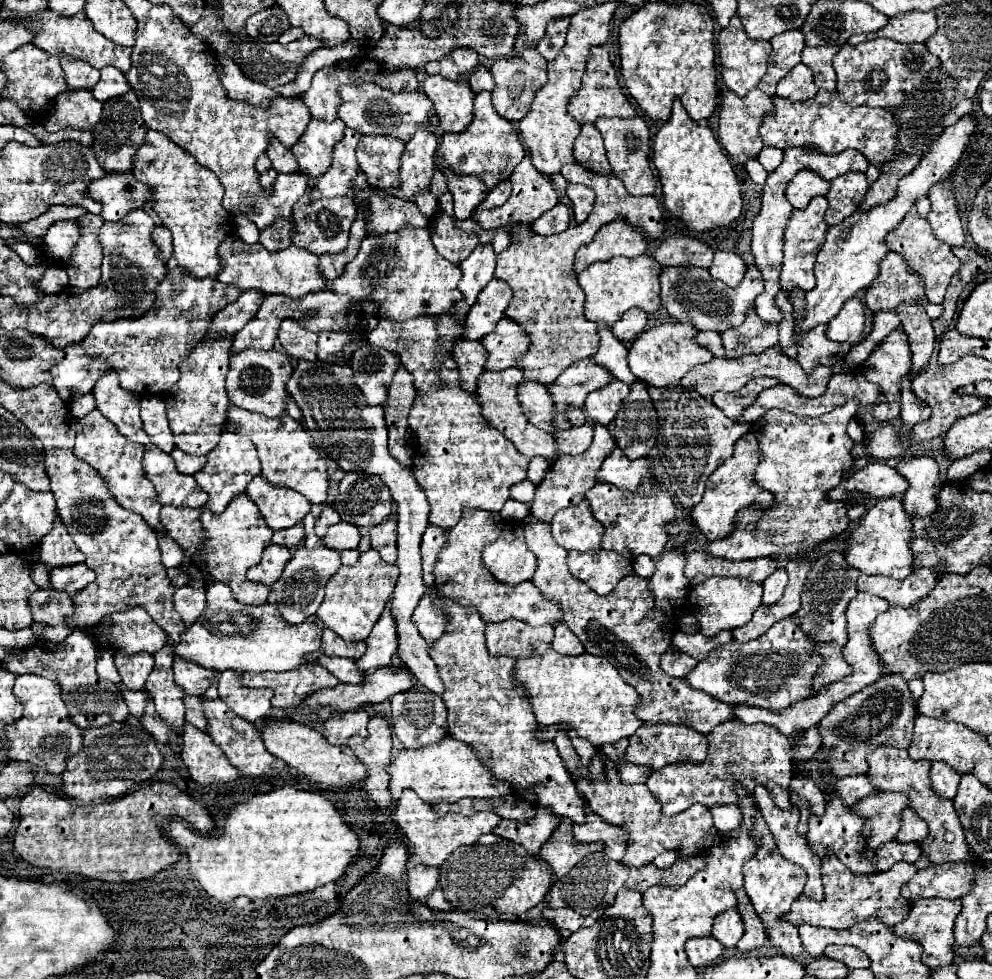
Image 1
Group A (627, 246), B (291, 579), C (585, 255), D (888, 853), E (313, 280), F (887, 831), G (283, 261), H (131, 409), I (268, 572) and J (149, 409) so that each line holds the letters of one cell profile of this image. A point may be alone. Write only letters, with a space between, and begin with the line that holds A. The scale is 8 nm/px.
A C
B
D
E G
F
H
I
J

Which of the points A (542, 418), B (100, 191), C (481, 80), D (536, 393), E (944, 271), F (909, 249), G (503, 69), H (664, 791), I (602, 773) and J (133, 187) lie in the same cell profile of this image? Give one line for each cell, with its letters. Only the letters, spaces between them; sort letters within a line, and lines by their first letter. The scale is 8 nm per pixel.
A D
B J
C
E F
G
H
I

